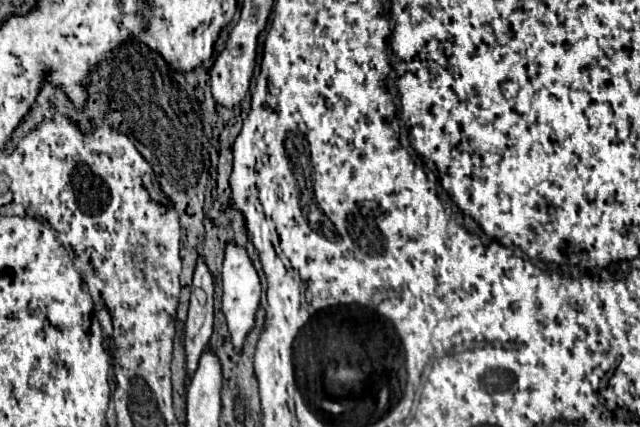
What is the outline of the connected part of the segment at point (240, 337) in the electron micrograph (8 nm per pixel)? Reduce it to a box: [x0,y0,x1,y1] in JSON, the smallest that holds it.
[222,242,262,354]

